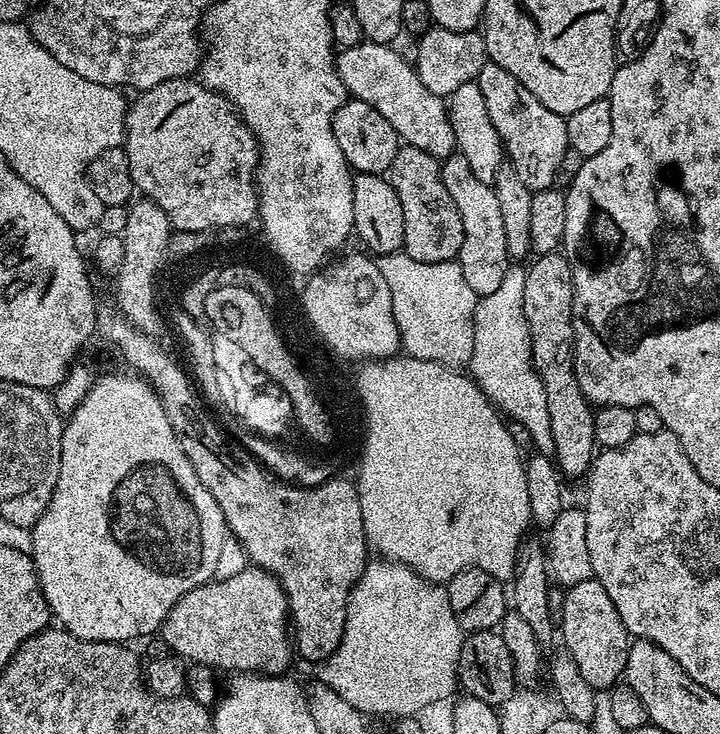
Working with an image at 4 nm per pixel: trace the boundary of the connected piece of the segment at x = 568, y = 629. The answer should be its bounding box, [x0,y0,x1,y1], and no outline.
[558,579,630,689]

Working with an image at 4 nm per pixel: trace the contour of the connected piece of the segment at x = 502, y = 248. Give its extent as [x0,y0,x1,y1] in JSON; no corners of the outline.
[440,152,510,297]

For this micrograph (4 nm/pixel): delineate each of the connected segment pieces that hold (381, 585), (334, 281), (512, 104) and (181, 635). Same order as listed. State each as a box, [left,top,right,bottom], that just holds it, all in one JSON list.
[[314,558,465,718],[307,252,401,358],[474,62,569,192],[158,566,294,676]]

